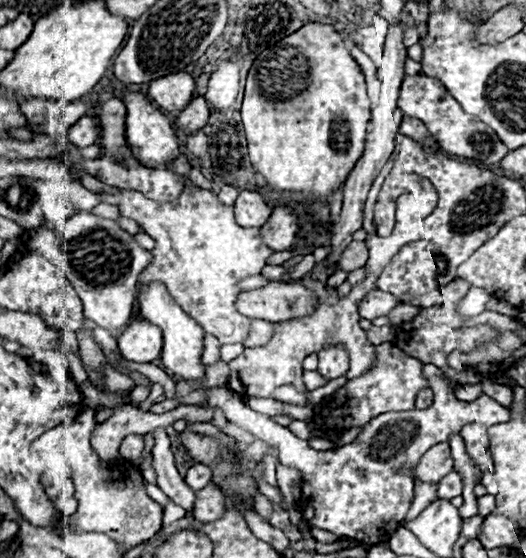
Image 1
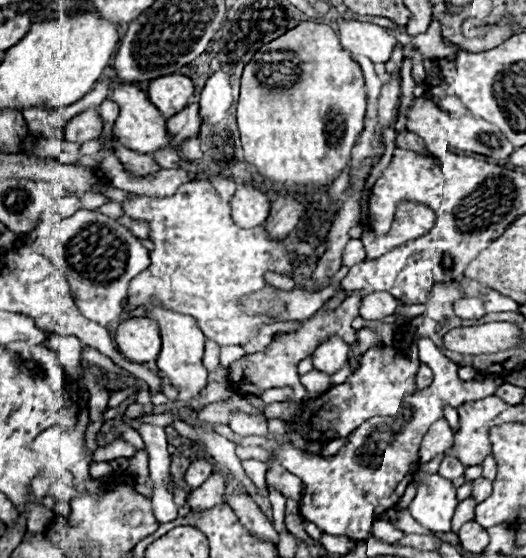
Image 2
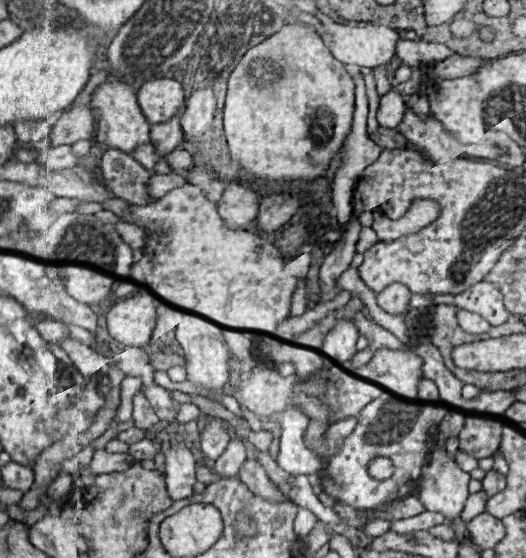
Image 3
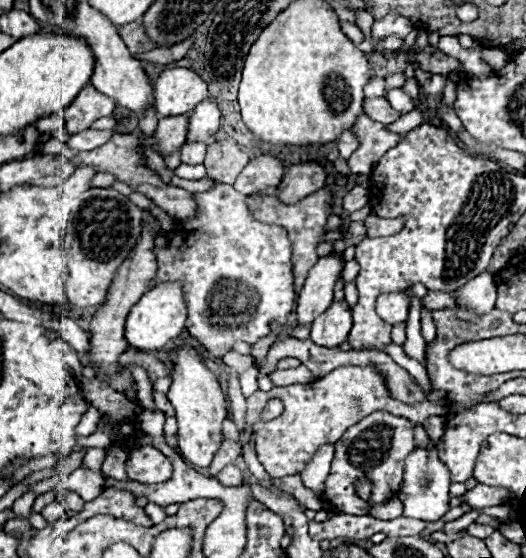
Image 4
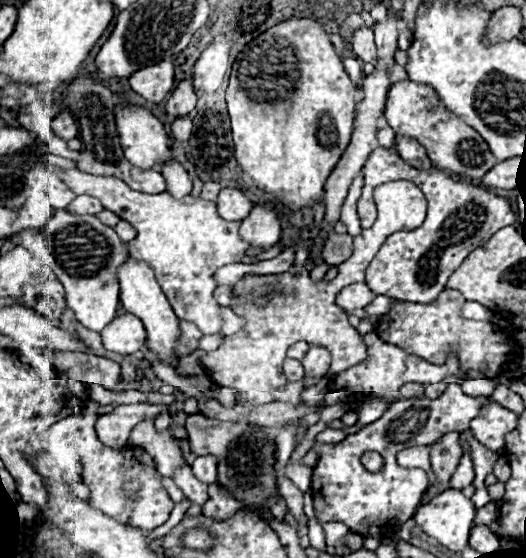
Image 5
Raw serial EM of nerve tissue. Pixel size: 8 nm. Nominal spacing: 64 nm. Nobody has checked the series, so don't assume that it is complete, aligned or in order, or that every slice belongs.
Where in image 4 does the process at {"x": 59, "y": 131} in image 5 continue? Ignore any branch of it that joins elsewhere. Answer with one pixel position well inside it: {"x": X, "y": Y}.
{"x": 87, "y": 108}

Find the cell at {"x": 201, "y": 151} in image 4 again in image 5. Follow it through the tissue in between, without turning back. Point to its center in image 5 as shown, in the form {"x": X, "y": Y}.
{"x": 182, "y": 129}

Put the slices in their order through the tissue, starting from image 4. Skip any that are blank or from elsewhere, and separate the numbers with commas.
4, 3, 2, 1, 5

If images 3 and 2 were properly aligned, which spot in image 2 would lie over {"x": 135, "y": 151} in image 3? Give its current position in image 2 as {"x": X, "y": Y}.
{"x": 148, "y": 146}

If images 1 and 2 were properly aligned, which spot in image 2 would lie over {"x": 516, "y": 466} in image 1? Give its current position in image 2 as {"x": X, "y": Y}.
{"x": 521, "y": 464}

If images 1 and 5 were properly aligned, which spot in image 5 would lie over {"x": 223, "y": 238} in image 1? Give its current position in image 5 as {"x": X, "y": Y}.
{"x": 207, "y": 230}

